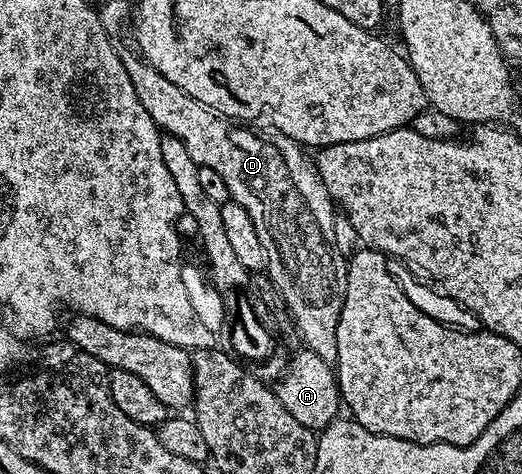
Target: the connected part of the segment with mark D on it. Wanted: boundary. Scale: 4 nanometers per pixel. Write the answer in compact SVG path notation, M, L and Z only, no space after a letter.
M130 51L122 53L123 65L125 74L129 74L129 82L133 82L133 90L137 90L137 98L141 98L141 106L149 110L153 122L160 130L183 141L193 162L197 162L200 168L217 170L217 174L225 178L231 199L245 206L245 214L249 214L253 230L257 230L257 238L261 238L261 246L267 255L266 275L277 286L281 298L285 298L300 341L307 350L323 358L327 364L334 365L337 358L337 322L347 285L347 260L337 252L334 245L333 222L337 208L325 190L319 173L315 171L312 157L307 157L308 153L293 138L278 134L258 136L251 129L254 127L232 122L226 116L212 112L210 108L197 102L197 98L185 94L181 86L173 86L173 82L169 82L165 74L161 74L143 59L138 51Z

